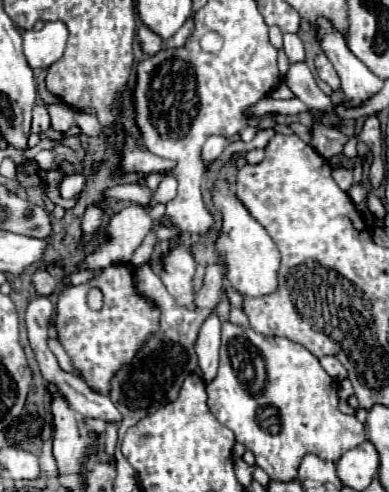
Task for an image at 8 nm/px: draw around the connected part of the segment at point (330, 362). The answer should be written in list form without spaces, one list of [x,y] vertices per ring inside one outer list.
[[[323,356],[319,362],[321,362],[321,366],[325,368],[325,372],[327,372],[331,378],[335,378],[335,380],[347,378],[347,372],[345,372],[343,364],[341,364],[335,356]]]

